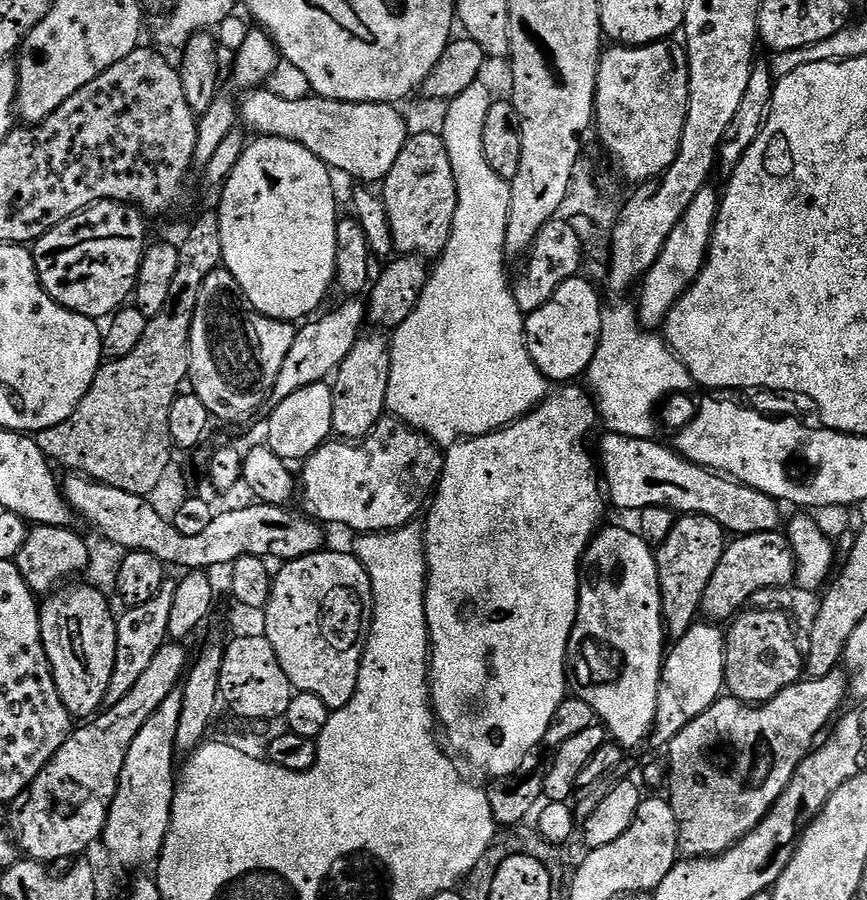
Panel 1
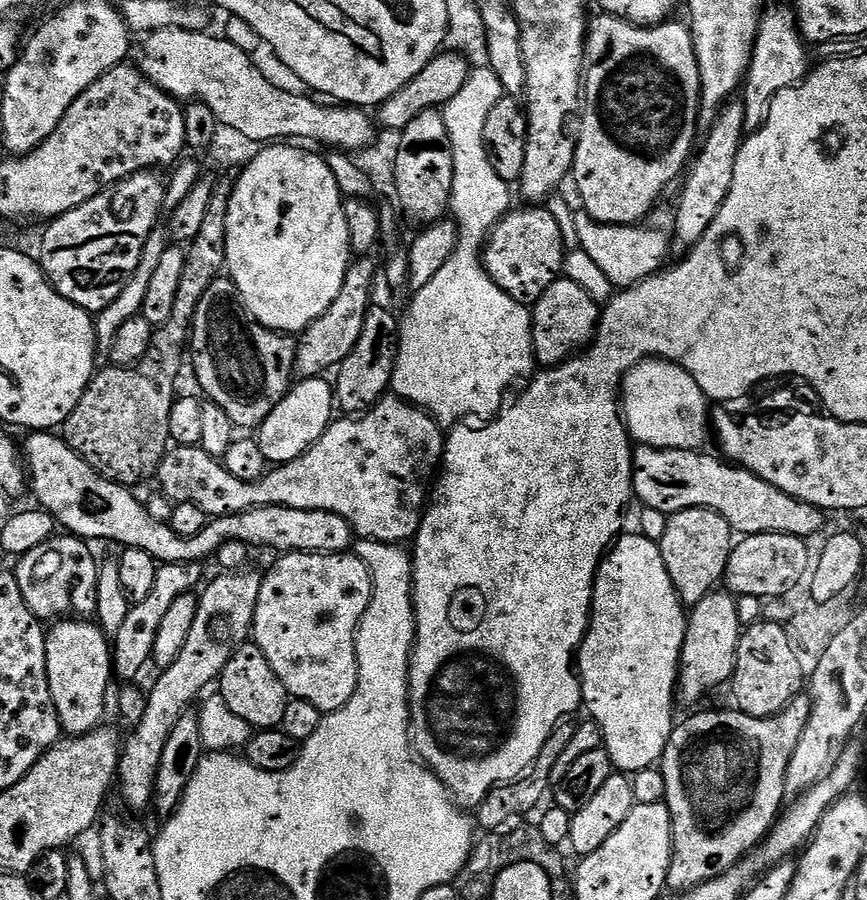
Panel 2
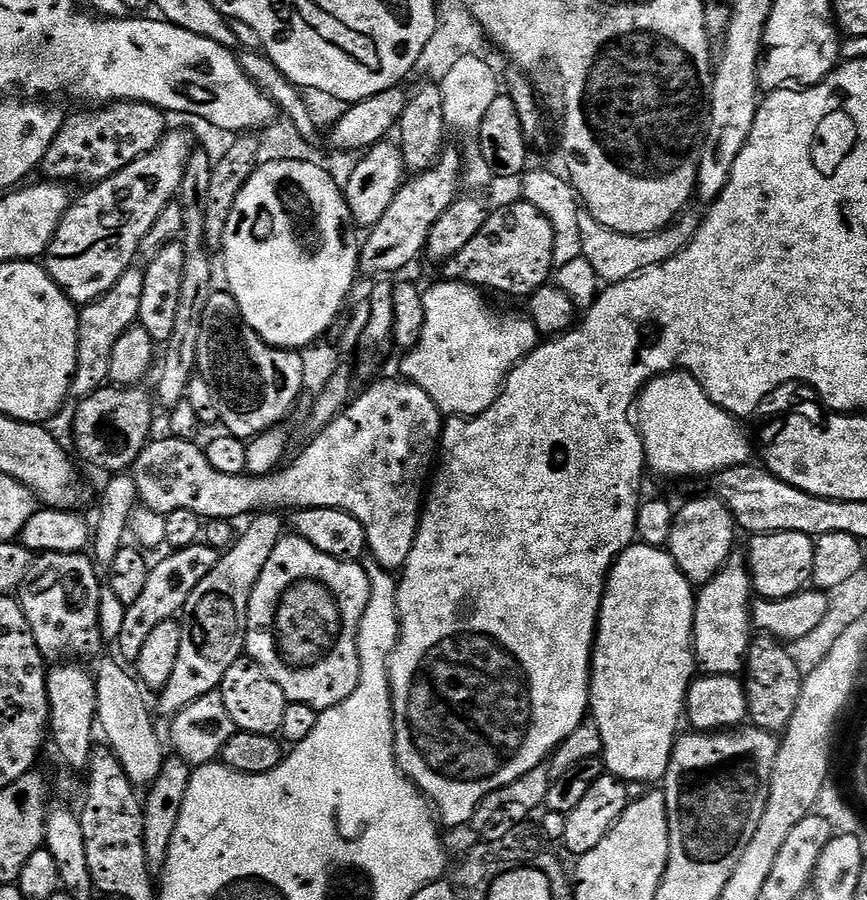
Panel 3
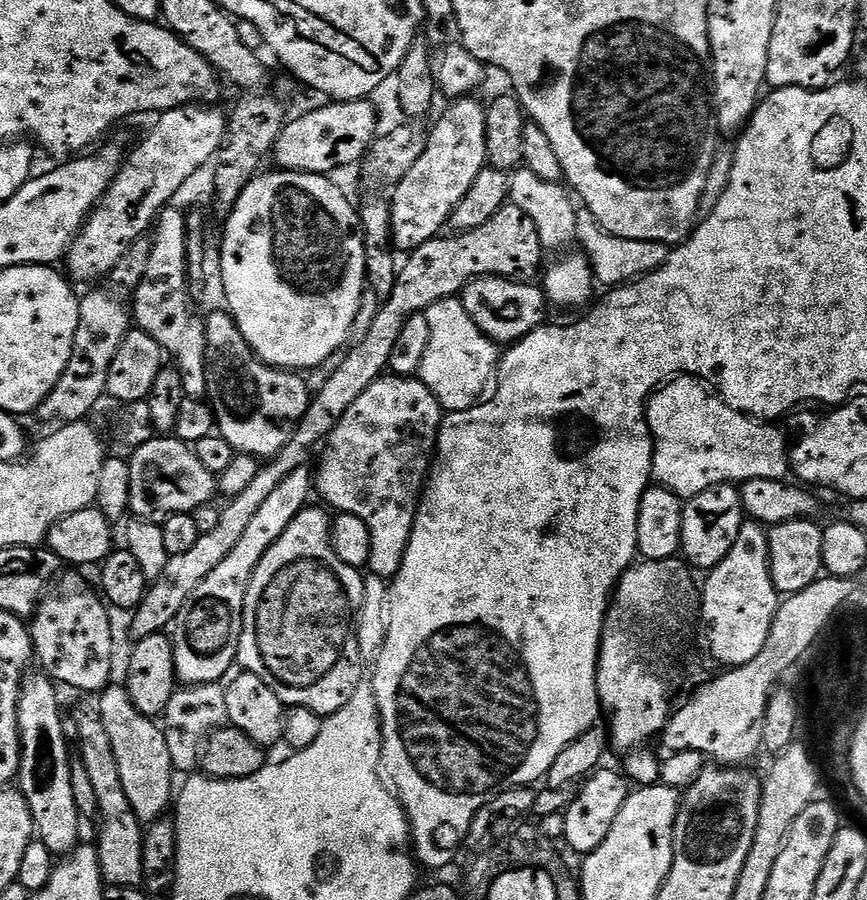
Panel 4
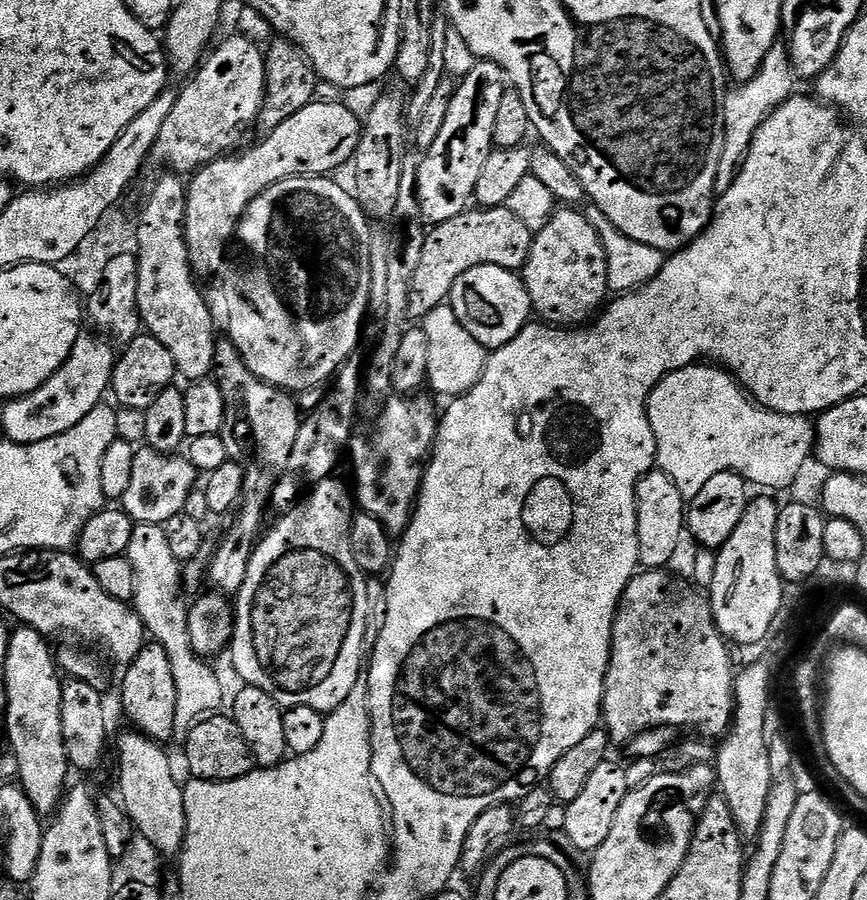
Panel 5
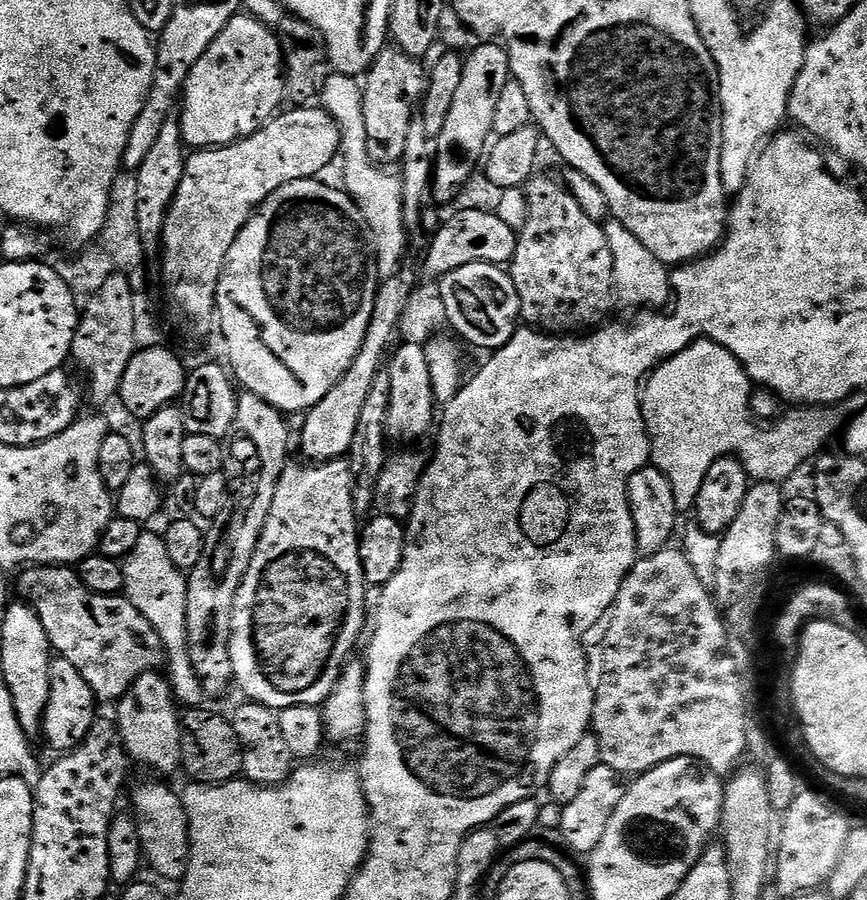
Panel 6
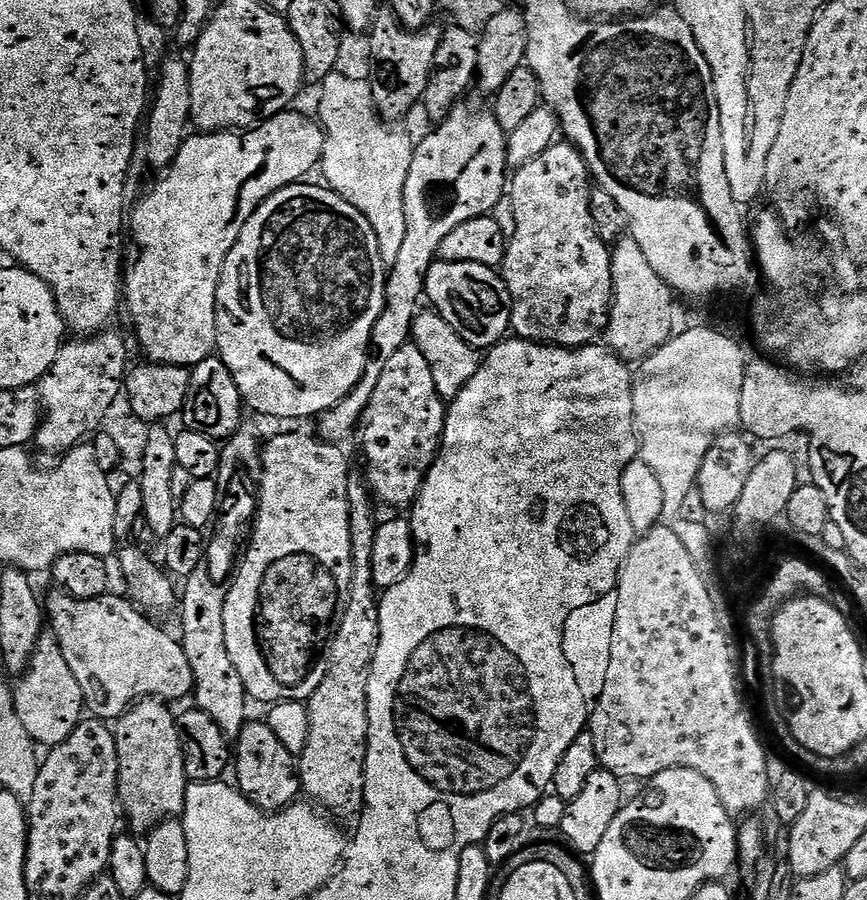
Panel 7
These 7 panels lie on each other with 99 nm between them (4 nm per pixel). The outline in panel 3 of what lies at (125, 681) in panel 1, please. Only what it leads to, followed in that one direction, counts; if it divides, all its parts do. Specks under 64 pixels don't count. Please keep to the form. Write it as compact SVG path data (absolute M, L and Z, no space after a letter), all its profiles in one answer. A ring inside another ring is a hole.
M204 542L190 546L189 548L178 548L167 553L160 561L153 563L148 570L146 587L135 602L127 605L125 618L123 619L122 632L115 640L115 647L120 647L118 654L121 661L135 662L138 654L142 654L142 646L146 638L153 630L158 630L162 622L179 617L184 611L186 602L194 590L198 590L198 582L218 566L221 553L208 547Z

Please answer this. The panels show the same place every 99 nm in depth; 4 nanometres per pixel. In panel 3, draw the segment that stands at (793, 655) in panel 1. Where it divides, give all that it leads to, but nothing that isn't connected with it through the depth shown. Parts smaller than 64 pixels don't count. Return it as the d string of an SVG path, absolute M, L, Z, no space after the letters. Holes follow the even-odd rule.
M767 634L757 635L749 646L746 675L743 677L751 723L773 734L783 733L790 718L794 718L794 710L804 685L802 671L796 665L795 658L784 648L787 647L781 641Z

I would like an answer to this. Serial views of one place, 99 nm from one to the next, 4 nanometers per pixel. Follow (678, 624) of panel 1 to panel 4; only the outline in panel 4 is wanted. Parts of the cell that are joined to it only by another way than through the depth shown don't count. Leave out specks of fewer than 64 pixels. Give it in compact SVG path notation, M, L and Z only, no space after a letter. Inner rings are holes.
M719 484L710 486L710 490L702 490L694 498L684 504L682 514L682 556L693 569L711 570L730 554L730 546L738 539L738 530L746 523L744 503L740 497L740 489L736 484Z

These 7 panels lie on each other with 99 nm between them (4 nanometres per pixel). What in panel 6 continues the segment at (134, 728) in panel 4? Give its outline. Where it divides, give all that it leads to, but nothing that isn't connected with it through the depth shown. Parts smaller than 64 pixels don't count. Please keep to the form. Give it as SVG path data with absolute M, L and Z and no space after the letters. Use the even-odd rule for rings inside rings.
M150 784L138 787L132 802L147 867L170 880L183 879L189 862L189 818L181 795L164 784Z

